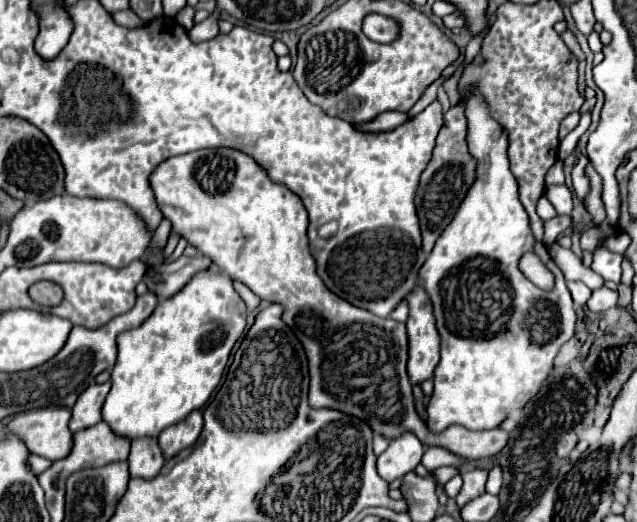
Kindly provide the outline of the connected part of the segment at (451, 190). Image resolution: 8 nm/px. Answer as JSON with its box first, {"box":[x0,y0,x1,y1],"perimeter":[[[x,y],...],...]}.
{"box":[415,96,477,254],"perimeter":[[[461,96],[459,104],[445,112],[445,124],[437,136],[437,146],[433,150],[433,158],[423,170],[419,178],[419,188],[415,192],[415,208],[421,224],[423,236],[423,250],[425,254],[431,252],[441,232],[449,226],[453,214],[457,212],[461,200],[469,192],[471,184],[475,182],[477,160],[469,154],[467,148],[467,118],[465,118],[465,98]]]}

